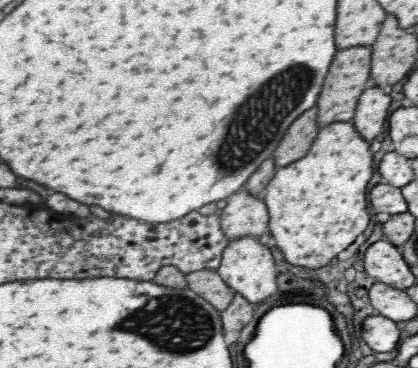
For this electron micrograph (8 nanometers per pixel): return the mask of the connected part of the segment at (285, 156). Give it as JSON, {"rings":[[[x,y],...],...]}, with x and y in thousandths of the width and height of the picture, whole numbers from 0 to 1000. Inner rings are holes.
{"rings":[[[758,288],[725,307],[725,318],[715,318],[691,356],[682,361],[682,372],[672,378],[672,389],[658,405],[658,454],[672,459],[677,448],[691,448],[711,432],[725,432],[749,389],[749,378],[758,372]]]}

